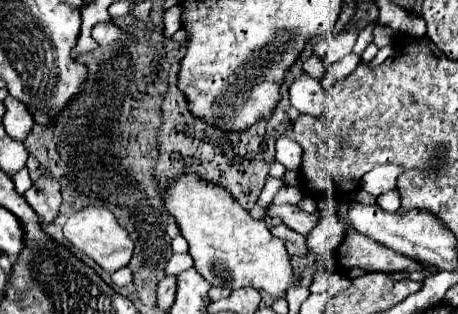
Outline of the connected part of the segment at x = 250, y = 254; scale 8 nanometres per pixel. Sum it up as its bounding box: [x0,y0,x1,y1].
[165,176,299,298]

